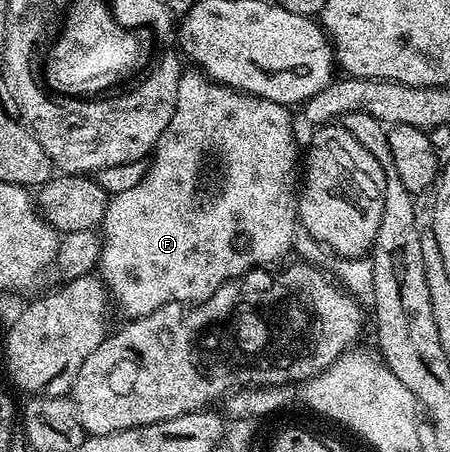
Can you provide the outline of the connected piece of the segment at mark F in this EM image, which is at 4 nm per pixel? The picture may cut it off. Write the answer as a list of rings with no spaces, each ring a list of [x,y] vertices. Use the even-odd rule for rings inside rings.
[[[196,69],[182,70],[179,77],[179,97],[175,101],[175,113],[171,113],[171,121],[167,121],[167,129],[163,129],[163,133],[159,137],[157,146],[151,152],[151,158],[148,160],[149,168],[143,177],[143,181],[139,181],[139,185],[135,185],[131,189],[125,190],[123,193],[112,196],[107,205],[107,213],[103,217],[99,228],[101,236],[101,256],[96,265],[96,270],[99,272],[99,278],[105,285],[105,290],[109,293],[109,298],[119,310],[125,314],[126,320],[132,321],[141,319],[144,315],[155,313],[155,309],[159,309],[168,303],[180,303],[182,305],[196,305],[204,301],[207,297],[211,297],[211,293],[221,291],[224,288],[224,283],[229,283],[232,279],[237,279],[240,275],[248,273],[252,267],[265,267],[268,263],[277,263],[284,257],[288,251],[293,247],[293,234],[297,232],[299,226],[299,216],[297,213],[297,200],[299,198],[299,151],[297,155],[297,143],[293,140],[293,119],[289,116],[290,108],[283,103],[276,103],[275,101],[267,101],[263,97],[255,97],[254,95],[245,95],[241,91],[236,91],[230,87],[225,87],[222,83],[215,83],[207,75],[201,74]]]

